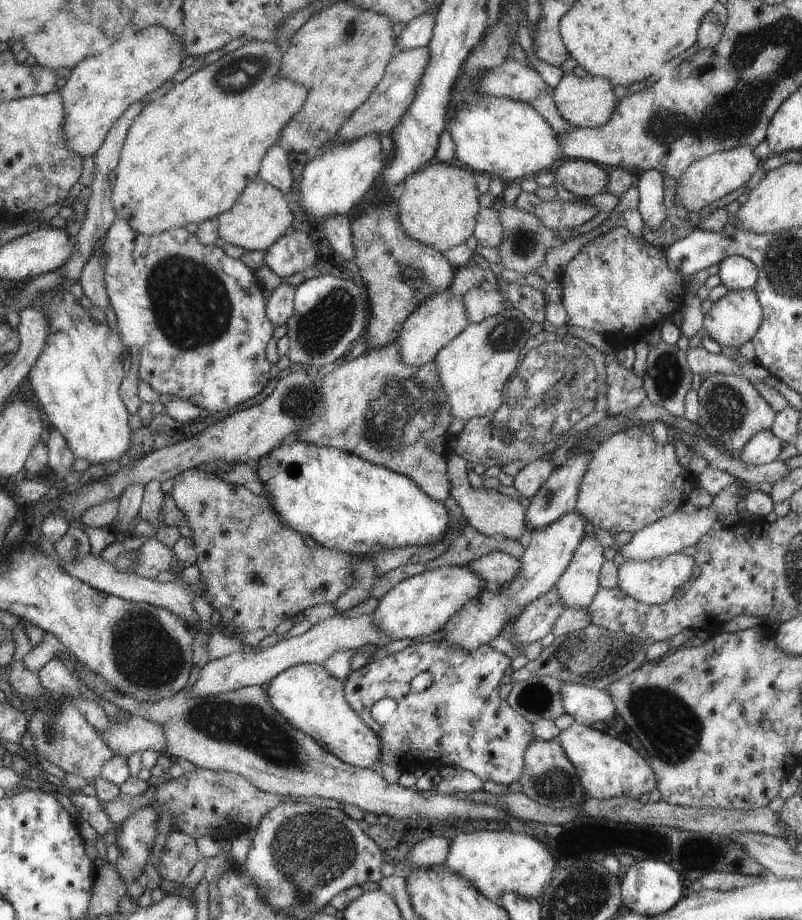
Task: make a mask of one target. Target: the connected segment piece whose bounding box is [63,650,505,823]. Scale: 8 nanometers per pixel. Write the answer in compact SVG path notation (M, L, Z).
M69 650L63 653L63 659L70 657L81 668L77 676L87 692L93 690L97 696L115 704L125 714L161 724L166 739L165 752L172 760L182 758L201 769L241 775L265 793L334 799L339 803L353 805L363 813L374 814L377 818L382 815L392 820L421 818L443 823L505 818L501 807L461 799L456 794L423 796L421 791L413 787L404 788L397 783L386 782L379 772L372 769L358 768L342 762L309 735L296 730L283 719L267 699L261 686L248 685L235 691L203 697L187 697L185 690L179 690L171 699L155 703L136 702L133 698L116 692L77 661Z

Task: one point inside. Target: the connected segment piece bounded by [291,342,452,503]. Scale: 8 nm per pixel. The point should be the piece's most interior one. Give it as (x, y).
(374, 407)

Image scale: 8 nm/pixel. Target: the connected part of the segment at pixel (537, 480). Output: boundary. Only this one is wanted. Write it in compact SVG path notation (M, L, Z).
M536 459L523 466L513 480L513 487L519 493L519 497L534 497L538 490L550 478L555 466L551 461Z

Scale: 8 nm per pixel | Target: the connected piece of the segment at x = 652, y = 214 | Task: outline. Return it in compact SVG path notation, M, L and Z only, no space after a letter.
M648 169L638 172L635 186L639 191L637 211L648 230L658 230L670 213L663 204L662 176L659 172Z

